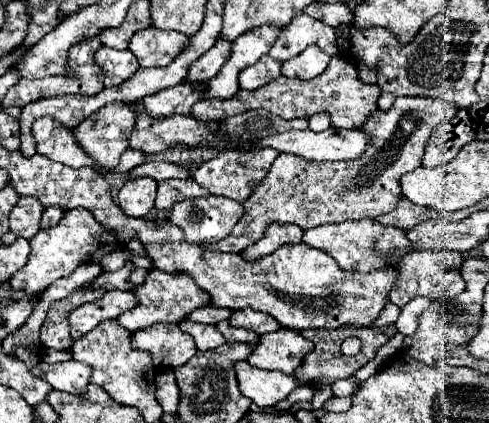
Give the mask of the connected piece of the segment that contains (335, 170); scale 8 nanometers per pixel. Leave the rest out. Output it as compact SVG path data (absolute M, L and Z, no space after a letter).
M397 98L387 112L377 110L365 122L363 130L373 140L359 160L309 162L295 154L279 154L269 174L259 182L251 198L243 202L245 212L233 232L221 242L205 246L221 252L243 252L263 236L271 222L291 222L301 230L309 230L323 224L373 218L393 210L401 198L399 178L421 166L431 130L437 124L449 122L457 110L457 106L447 106L439 98Z

